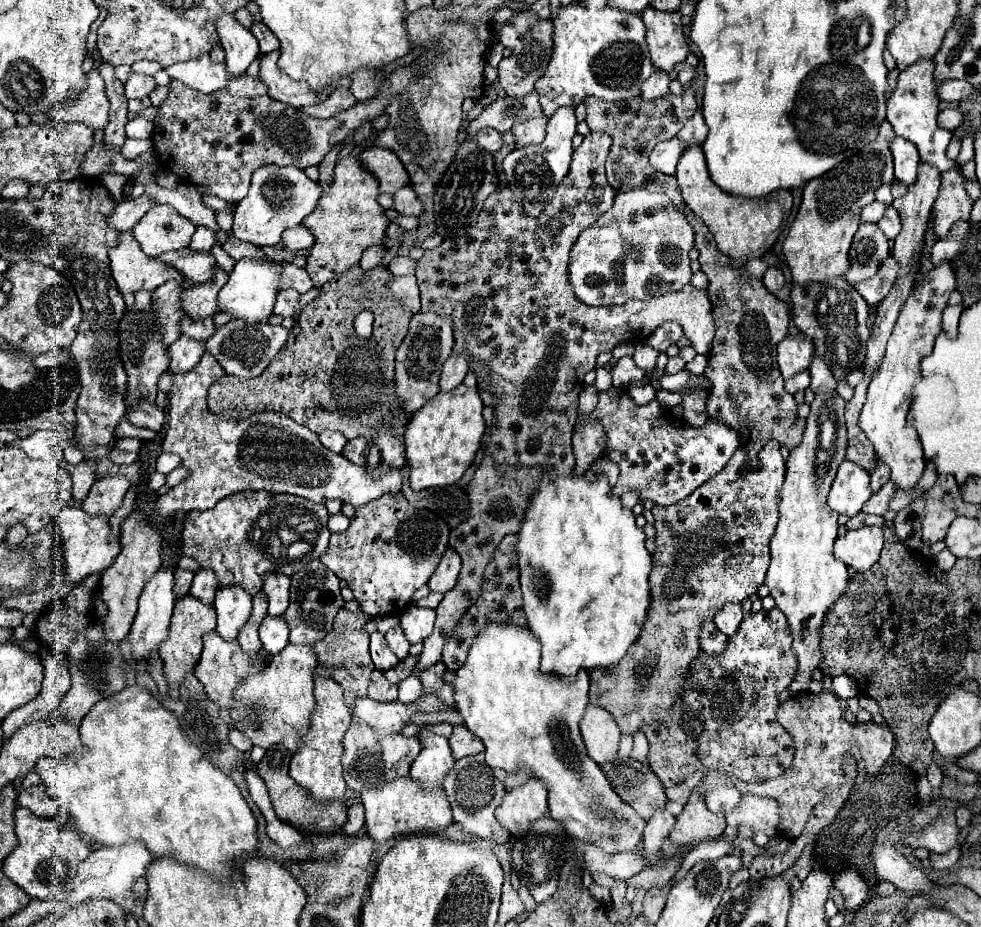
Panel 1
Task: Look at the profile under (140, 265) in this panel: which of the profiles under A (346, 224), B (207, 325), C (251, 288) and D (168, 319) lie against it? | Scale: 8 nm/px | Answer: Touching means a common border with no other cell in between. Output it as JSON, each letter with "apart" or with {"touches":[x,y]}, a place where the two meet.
{"A":"apart","B":"apart","C":"apart","D":{"touches":[168,280]}}

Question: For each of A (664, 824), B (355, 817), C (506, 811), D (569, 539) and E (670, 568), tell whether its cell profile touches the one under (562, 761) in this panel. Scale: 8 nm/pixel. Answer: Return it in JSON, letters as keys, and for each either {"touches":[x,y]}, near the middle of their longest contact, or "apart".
{"A":{"touches":[644,827]},"B":"apart","C":{"touches":[545,788]},"D":{"touches":[540,660]},"E":{"touches":[588,687]}}

